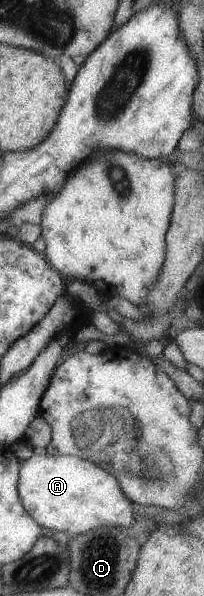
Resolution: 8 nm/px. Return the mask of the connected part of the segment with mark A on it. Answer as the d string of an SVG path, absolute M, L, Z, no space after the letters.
M33 454L23 460L18 471L17 491L23 509L37 525L51 531L67 531L73 536L105 526L115 526L121 531L128 531L135 517L133 503L123 495L117 480L97 464L75 456Z

